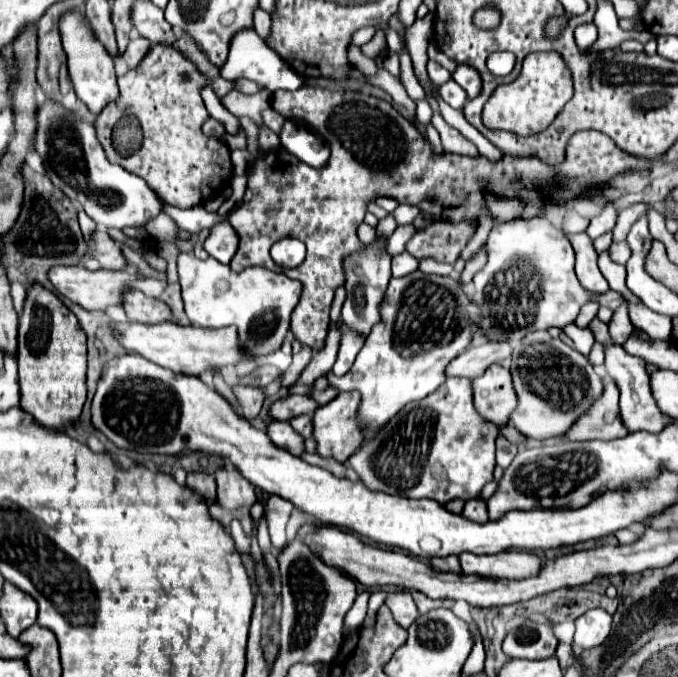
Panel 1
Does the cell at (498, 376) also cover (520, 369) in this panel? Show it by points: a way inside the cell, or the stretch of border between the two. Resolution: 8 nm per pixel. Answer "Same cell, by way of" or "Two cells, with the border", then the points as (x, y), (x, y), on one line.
Two cells, with the border (508, 367), (510, 369), (510, 373), (512, 376), (513, 388), (515, 389), (518, 398), (517, 407), (514, 409), (514, 412), (509, 416), (509, 424)

